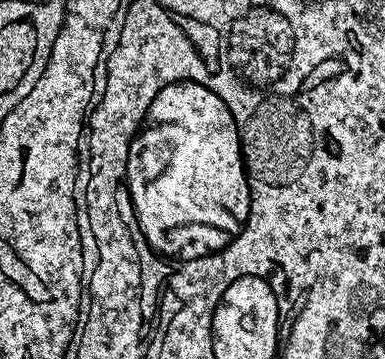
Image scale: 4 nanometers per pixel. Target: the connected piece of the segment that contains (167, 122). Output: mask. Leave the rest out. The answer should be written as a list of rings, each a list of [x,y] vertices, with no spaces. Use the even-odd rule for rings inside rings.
[[[184,81],[162,87],[145,119],[146,126],[131,140],[127,158],[125,191],[131,194],[130,206],[153,207],[157,231],[175,231],[175,237],[183,237],[184,264],[207,255],[209,249],[222,251],[225,238],[219,215],[246,217],[251,212],[235,115],[217,93]]]

